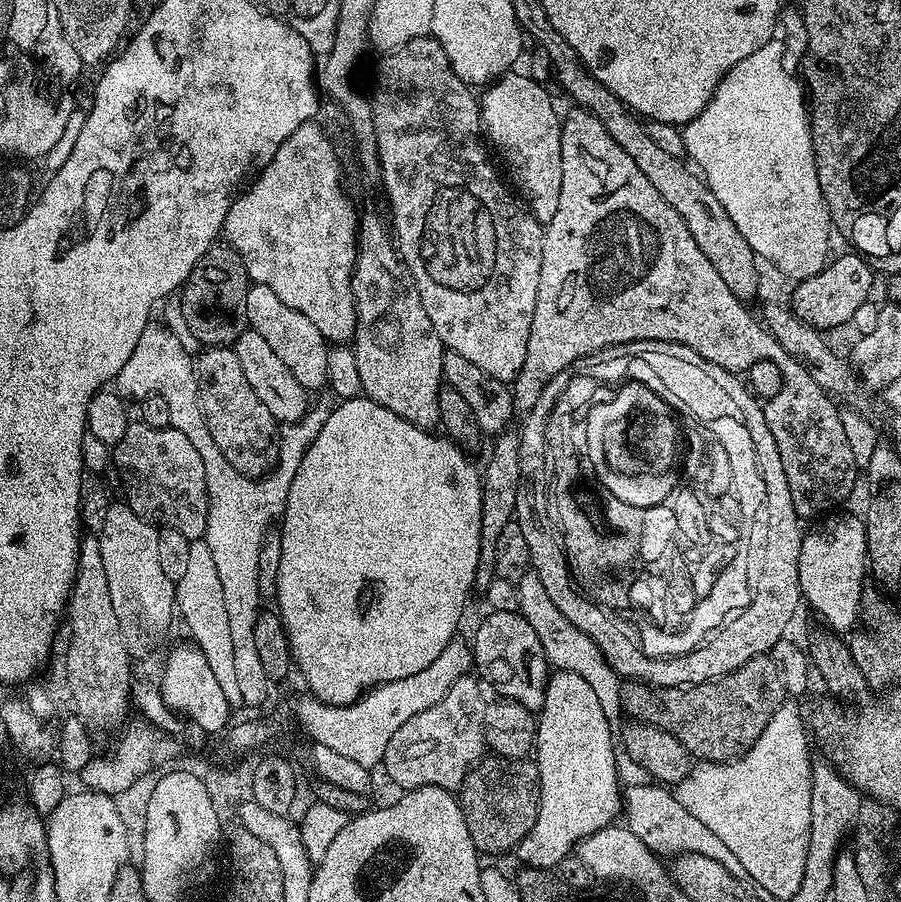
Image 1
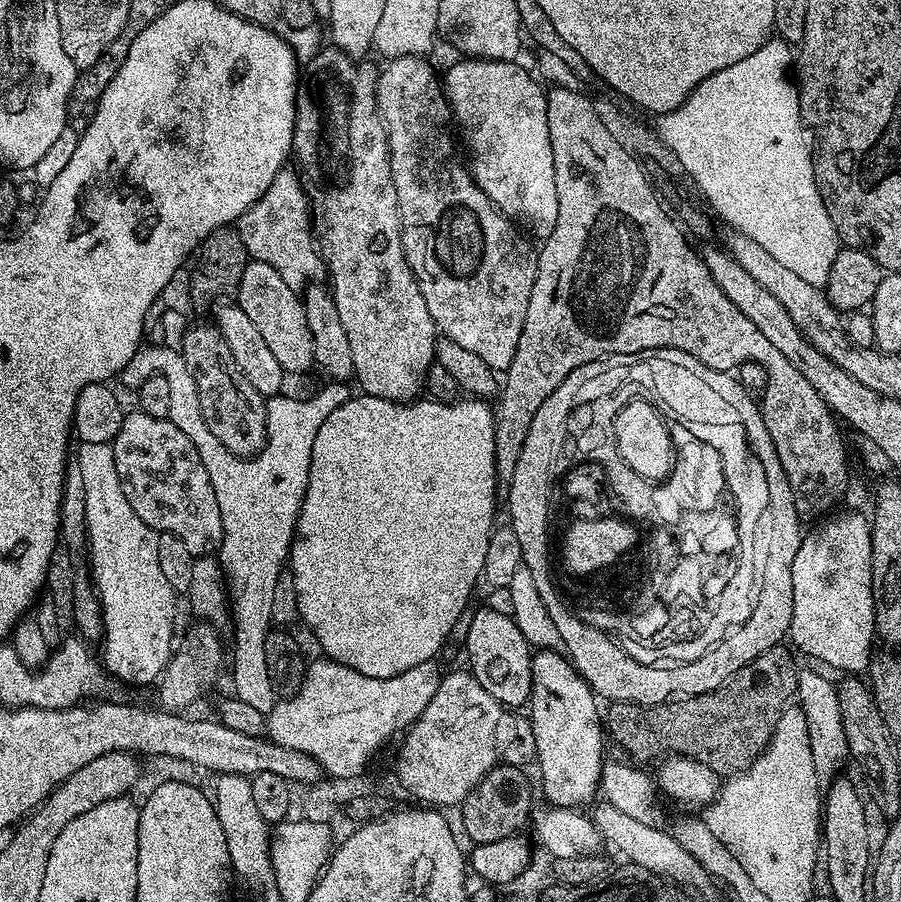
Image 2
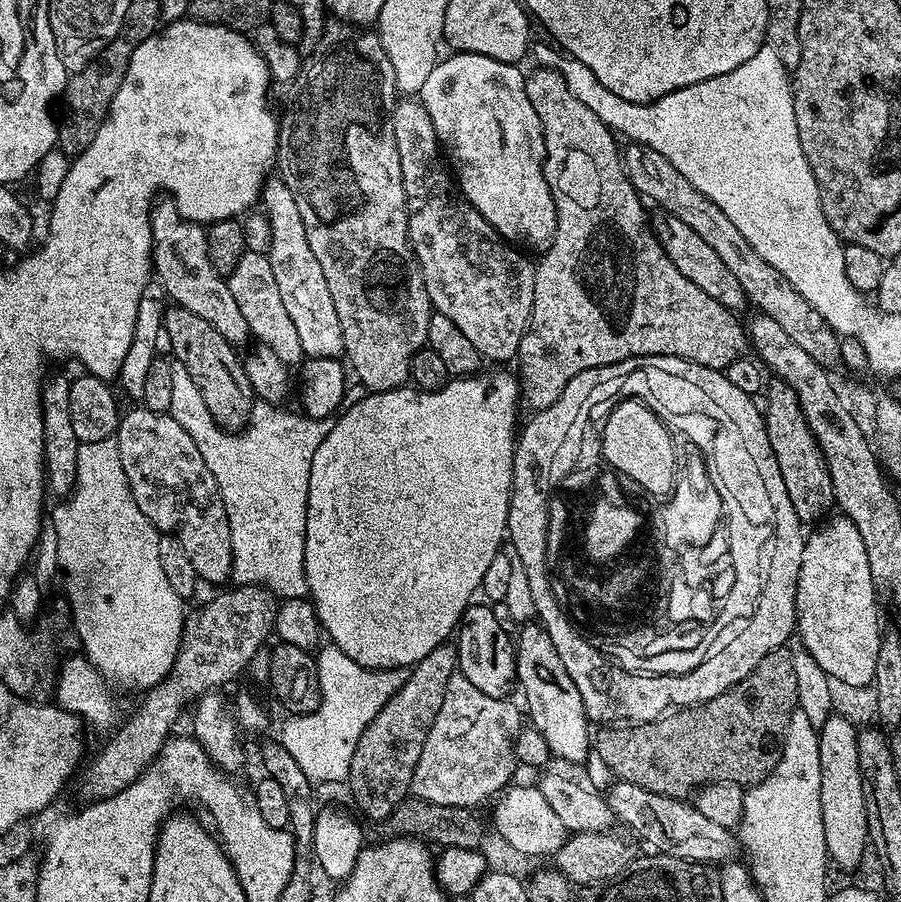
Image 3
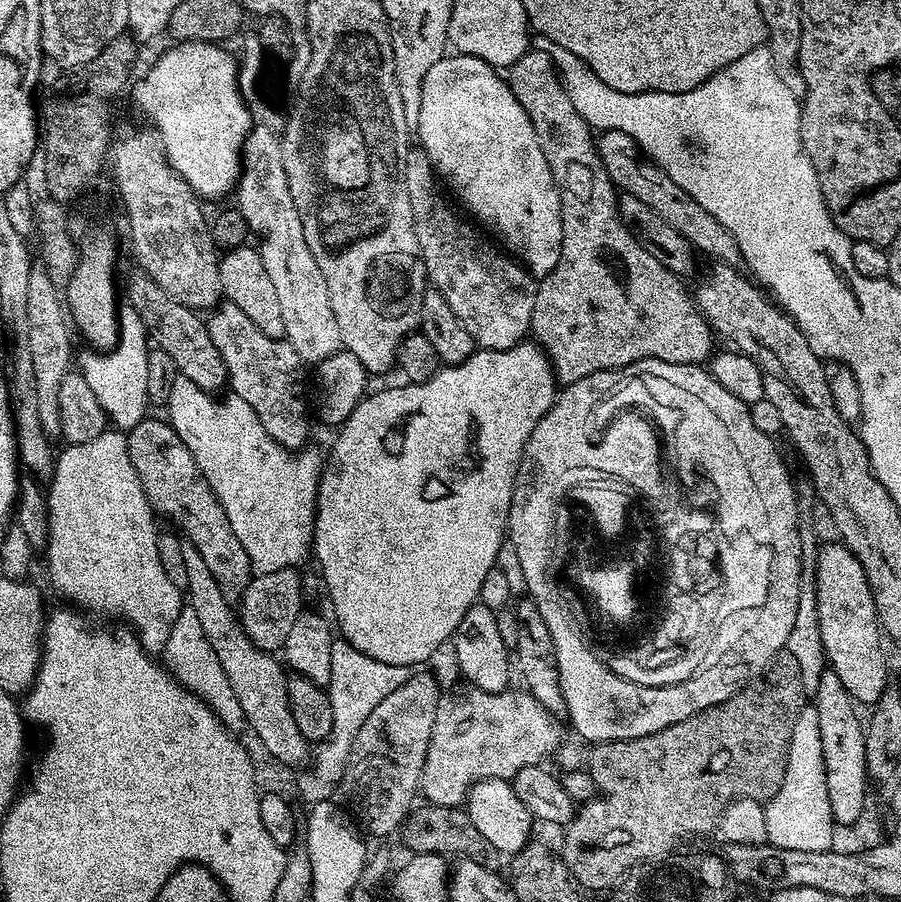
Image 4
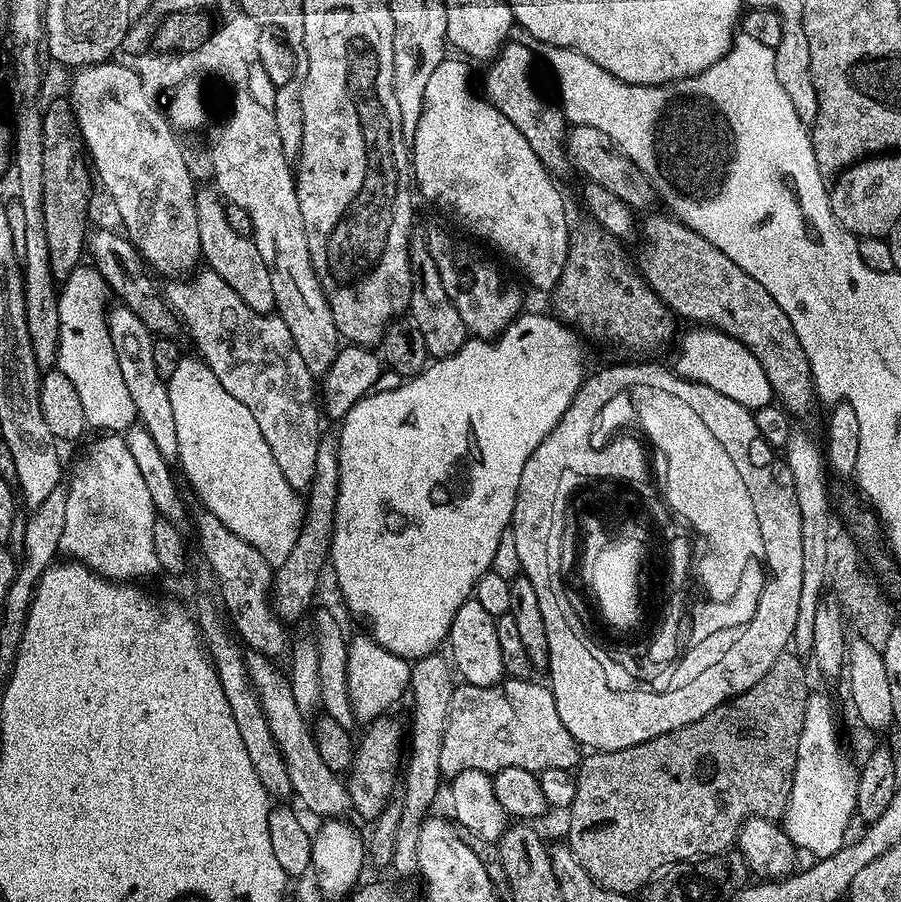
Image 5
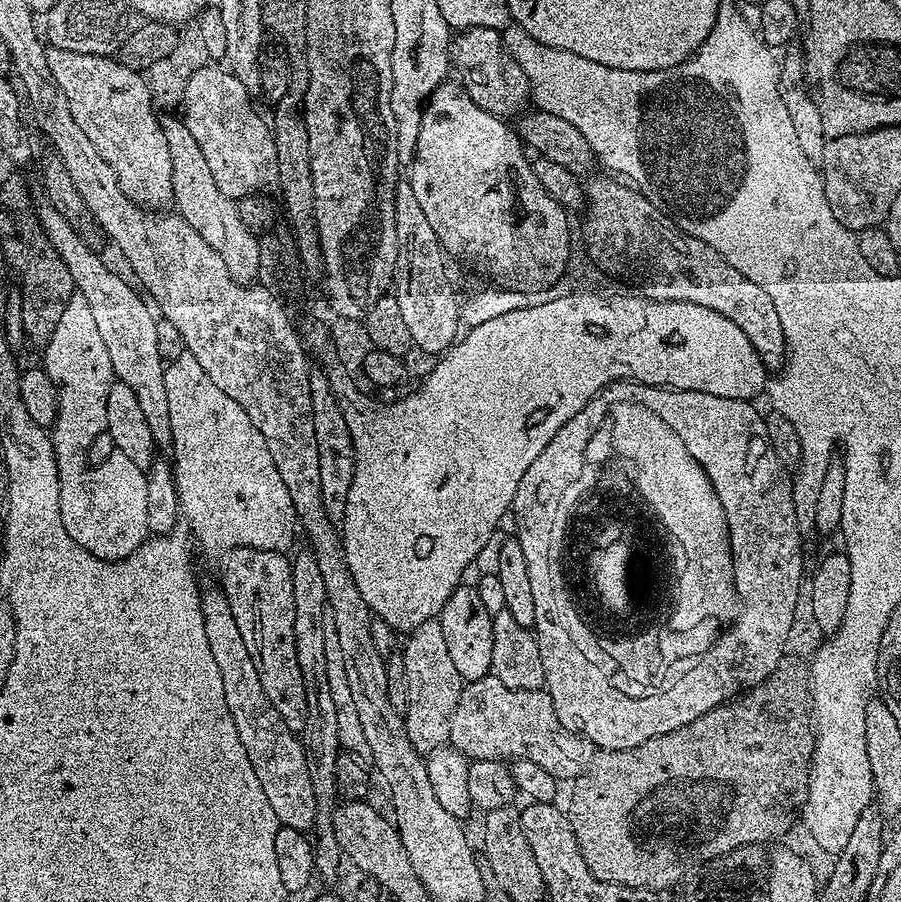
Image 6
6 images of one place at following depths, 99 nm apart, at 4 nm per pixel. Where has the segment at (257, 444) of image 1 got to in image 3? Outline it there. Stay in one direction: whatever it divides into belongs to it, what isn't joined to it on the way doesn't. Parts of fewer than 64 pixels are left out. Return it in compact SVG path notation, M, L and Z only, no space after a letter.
M179 306L169 307L165 311L162 326L167 334L170 334L173 347L171 355L178 362L182 362L182 366L186 366L190 382L198 386L198 394L202 402L206 402L206 410L210 410L210 418L214 418L216 425L226 432L237 433L247 428L249 420L252 419L254 393L250 386L250 378L244 369L243 359L239 355L236 357L237 349L234 345L226 342L226 338L222 338L222 334L218 334L218 330L214 330L214 326L210 326L206 318L198 318L198 314L190 314L190 310Z

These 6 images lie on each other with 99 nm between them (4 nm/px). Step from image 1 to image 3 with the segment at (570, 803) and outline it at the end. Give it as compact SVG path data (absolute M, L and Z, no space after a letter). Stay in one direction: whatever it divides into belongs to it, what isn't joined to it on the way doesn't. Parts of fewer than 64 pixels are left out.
M529 622L519 631L520 637L517 635L514 640L516 679L519 687L524 687L524 696L528 699L531 727L545 736L553 757L561 756L572 764L583 765L590 751L590 721L584 712L578 686L574 686L574 678L570 678L566 666L562 666L562 658L558 658L558 650L554 642L550 642L550 634L546 634L539 622Z

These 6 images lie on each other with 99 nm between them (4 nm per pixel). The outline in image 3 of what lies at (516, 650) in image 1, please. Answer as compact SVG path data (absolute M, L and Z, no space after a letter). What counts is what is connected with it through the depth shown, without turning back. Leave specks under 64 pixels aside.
M473 602L462 614L458 625L459 675L466 677L482 694L490 694L490 698L503 700L511 697L512 687L517 687L516 650L513 637L508 637L500 620L487 608L487 603Z

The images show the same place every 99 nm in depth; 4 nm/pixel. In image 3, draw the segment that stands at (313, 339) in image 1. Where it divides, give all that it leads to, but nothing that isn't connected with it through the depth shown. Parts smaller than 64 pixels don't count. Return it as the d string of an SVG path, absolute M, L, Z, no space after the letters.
M245 251L243 258L238 262L238 266L234 266L234 270L226 279L230 286L230 294L234 294L234 302L238 302L238 310L242 310L242 318L246 318L246 326L256 340L255 343L274 350L274 354L278 354L278 358L282 358L284 365L293 366L296 363L299 365L305 359L302 342L298 339L298 329L294 327L294 321L290 318L290 314L286 314L286 306L278 294L274 270L270 266L267 255L264 252Z

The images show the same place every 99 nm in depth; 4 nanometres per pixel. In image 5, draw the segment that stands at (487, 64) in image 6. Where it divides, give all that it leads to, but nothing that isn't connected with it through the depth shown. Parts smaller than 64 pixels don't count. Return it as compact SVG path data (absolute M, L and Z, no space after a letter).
M515 42L505 43L496 55L496 59L487 65L488 77L484 80L483 95L495 106L518 130L522 130L522 138L530 142L534 154L538 154L548 171L559 173L560 167L565 167L564 137L570 127L564 119L564 110L559 103L547 100L536 85L536 64L538 57L532 48L527 48Z

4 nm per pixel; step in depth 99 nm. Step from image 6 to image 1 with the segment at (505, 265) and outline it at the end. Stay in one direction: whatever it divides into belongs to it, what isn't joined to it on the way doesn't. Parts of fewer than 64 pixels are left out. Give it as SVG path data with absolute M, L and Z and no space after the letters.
M505 74L483 89L484 96L482 92L479 97L482 128L491 147L496 147L501 158L508 163L508 168L512 171L511 183L514 188L516 183L515 191L522 197L528 211L539 224L547 226L554 218L554 210L558 210L558 194L562 190L562 116L561 113L556 113L552 96L544 89L545 85L541 81L532 79L528 74L516 75Z

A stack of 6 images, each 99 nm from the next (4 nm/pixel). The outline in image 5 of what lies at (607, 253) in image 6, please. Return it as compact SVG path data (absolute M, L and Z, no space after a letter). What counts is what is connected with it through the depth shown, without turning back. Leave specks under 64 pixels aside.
M663 215L664 216L652 216L645 224L643 221L642 236L644 232L644 241L641 242L640 249L637 250L636 256L634 252L634 263L640 275L643 276L647 284L656 291L660 301L679 317L681 321L692 319L691 323L693 325L719 328L721 332L725 332L730 338L742 342L742 346L746 346L750 350L750 354L754 354L754 358L758 358L758 363L762 365L762 370L766 370L766 378L770 378L773 397L775 397L789 413L795 414L795 412L810 411L812 404L814 405L814 389L812 386L810 362L806 358L806 350L802 350L802 342L798 342L798 334L794 334L794 326L790 326L790 318L786 318L786 314L782 314L782 306L778 306L778 302L774 302L774 298L770 298L770 294L766 290L766 286L762 286L762 282L754 282L754 278L750 278L750 274L746 274L746 270L742 270L742 266L738 266L738 262L730 262L730 258L726 258L726 254L722 254L722 250L718 250L718 246L706 242L706 238L702 238L702 234L690 230L685 224L681 224L679 220L673 218L671 215Z

